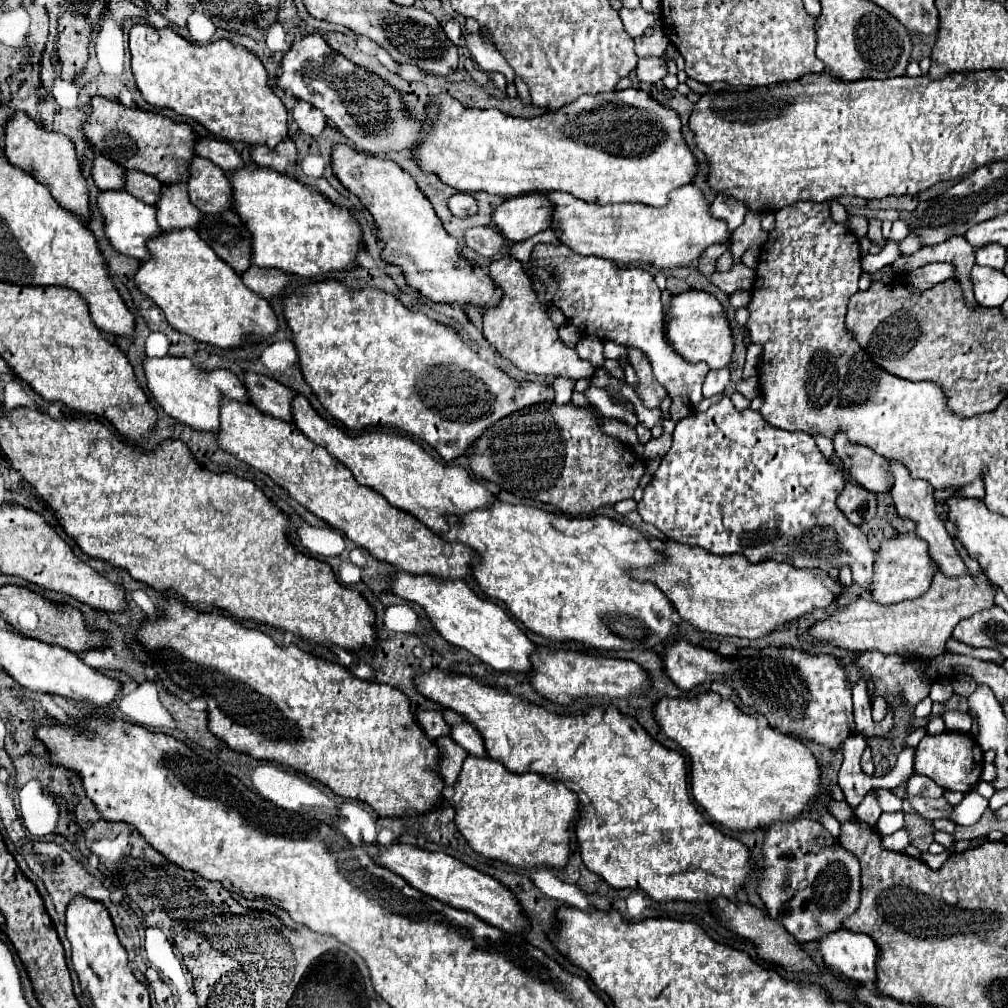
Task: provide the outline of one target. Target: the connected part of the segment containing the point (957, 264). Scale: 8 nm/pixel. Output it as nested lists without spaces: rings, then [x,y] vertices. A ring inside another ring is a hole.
[[[950,237],[948,241],[942,241],[938,245],[922,247],[914,255],[902,255],[890,267],[896,273],[908,273],[910,269],[918,269],[926,263],[944,261],[944,263],[954,265],[956,279],[966,281],[966,279],[970,279],[970,269],[974,267],[974,257],[976,257],[976,251],[974,251],[974,247],[968,245],[968,241],[964,237]]]

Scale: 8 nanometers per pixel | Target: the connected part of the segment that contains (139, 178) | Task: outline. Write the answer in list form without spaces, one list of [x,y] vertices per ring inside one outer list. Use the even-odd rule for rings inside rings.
[[[128,171],[126,173],[126,191],[148,205],[156,205],[160,191],[162,191],[162,183],[154,177],[150,177],[148,173]]]

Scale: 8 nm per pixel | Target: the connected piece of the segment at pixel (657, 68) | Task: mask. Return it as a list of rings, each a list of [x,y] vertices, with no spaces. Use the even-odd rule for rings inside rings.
[[[640,57],[636,65],[636,77],[644,83],[656,83],[666,75],[666,63],[660,57]]]

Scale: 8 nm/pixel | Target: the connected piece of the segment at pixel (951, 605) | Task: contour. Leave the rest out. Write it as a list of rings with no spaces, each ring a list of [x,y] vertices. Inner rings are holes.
[[[938,569],[938,573],[934,573],[930,589],[918,599],[900,601],[894,605],[878,605],[872,599],[858,599],[856,603],[834,611],[830,617],[816,621],[808,633],[822,643],[830,643],[850,651],[878,649],[886,655],[914,655],[930,659],[944,653],[944,643],[950,637],[954,625],[958,625],[958,621],[982,609],[994,607],[994,593],[996,587],[984,571],[980,571],[978,577],[966,573],[966,577],[952,579]]]

